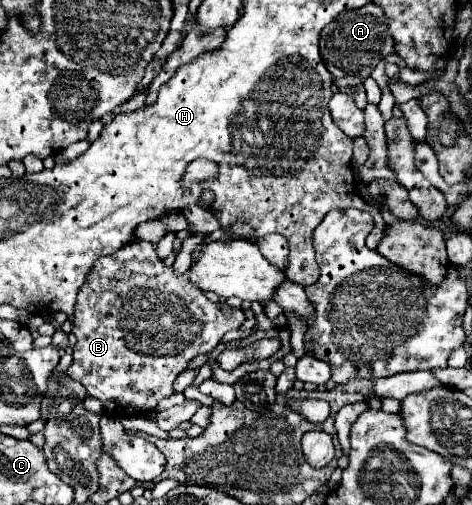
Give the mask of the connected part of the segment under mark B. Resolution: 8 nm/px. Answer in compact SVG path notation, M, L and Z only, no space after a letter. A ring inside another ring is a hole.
M136 240L116 254L100 258L80 288L72 322L72 332L76 336L72 348L74 362L66 374L80 380L88 394L102 402L104 414L110 418L144 416L154 410L162 398L174 394L172 384L192 358L214 350L222 336L228 330L236 330L244 320L242 310L224 306L222 302L210 302L204 290L196 288L190 280L190 272L178 276L174 268L158 260L154 250L148 250L148 242Z

